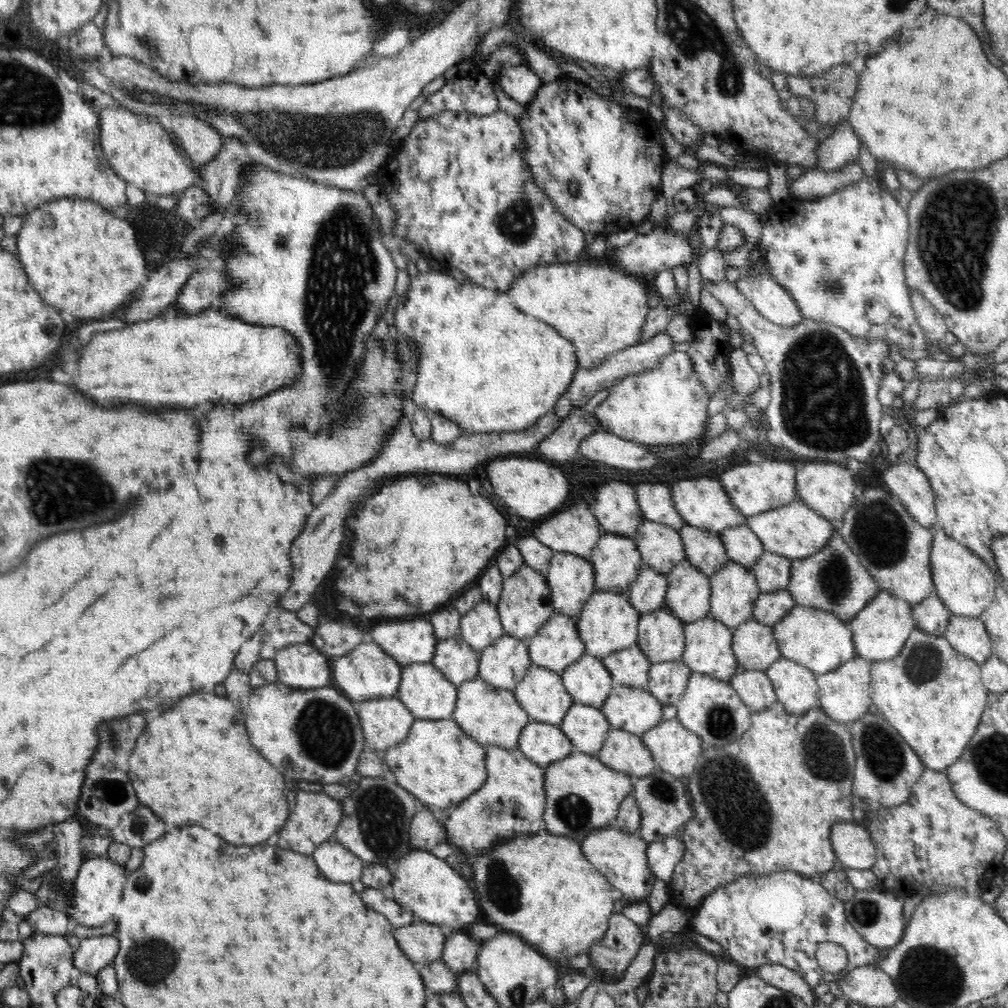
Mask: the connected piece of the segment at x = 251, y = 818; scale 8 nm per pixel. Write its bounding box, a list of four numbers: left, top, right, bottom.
[128,691,288,846]

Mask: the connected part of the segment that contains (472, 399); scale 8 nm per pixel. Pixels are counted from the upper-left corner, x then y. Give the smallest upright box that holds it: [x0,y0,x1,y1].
[393,270,578,434]

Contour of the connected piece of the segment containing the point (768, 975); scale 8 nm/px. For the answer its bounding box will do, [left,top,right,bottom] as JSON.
[756,964,818,1007]

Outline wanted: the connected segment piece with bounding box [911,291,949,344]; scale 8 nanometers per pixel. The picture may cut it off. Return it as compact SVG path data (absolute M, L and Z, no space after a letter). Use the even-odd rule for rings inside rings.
M918 291L911 292L911 304L916 321L922 327L926 339L932 344L937 344L938 340L942 340L949 331L946 321Z

